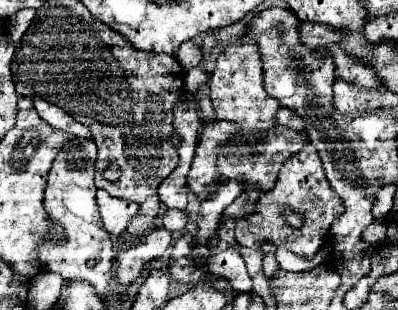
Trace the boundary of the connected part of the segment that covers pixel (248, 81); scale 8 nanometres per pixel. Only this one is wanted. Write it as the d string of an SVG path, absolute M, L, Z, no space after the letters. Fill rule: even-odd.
M233 36L227 40L223 52L217 56L217 66L211 74L209 88L213 94L217 120L235 122L245 134L255 134L261 130L269 130L269 126L275 126L273 116L281 108L281 104L263 88L263 62L251 36Z

